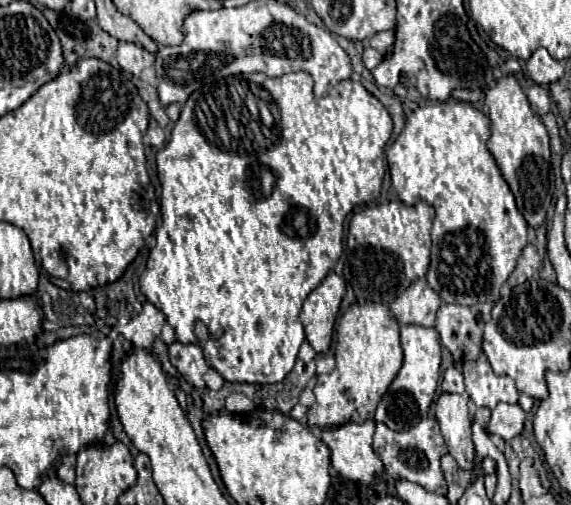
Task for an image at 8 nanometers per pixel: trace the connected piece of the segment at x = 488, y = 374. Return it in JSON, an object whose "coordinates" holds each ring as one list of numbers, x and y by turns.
{"coordinates":[[481,354,475,362,465,362,463,376,467,394,477,408,485,406,493,410,499,402,517,404,519,392,515,382,509,376,497,376,489,366,487,356]]}

